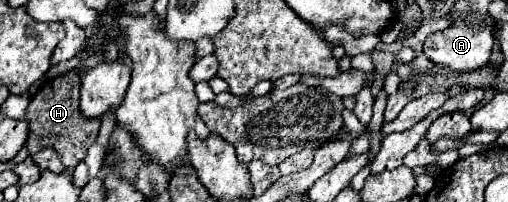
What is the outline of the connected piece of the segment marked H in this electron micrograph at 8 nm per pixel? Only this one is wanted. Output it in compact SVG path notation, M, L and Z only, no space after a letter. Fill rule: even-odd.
M67 72L63 76L57 76L43 84L43 88L31 98L27 106L27 124L29 124L29 138L27 138L27 150L29 154L37 154L43 148L55 148L57 154L67 162L67 170L73 170L87 154L89 146L95 144L101 120L85 120L79 112L79 72Z

